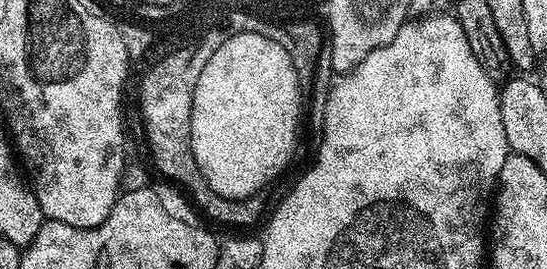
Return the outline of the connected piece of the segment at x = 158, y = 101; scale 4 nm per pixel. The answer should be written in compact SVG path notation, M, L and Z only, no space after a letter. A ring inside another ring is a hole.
M212 33L212 37L208 37L208 41L204 41L204 45L200 45L200 49L196 49L196 53L184 53L184 57L172 57L172 61L164 61L164 64L160 69L156 69L152 77L143 74L148 78L148 85L142 81L139 82L139 86L144 88L143 110L150 115L150 127L144 137L152 133L152 139L146 143L146 149L152 152L152 161L156 164L157 171L164 176L161 178L179 186L194 202L195 208L201 214L204 212L209 217L209 219L207 218L209 222L214 221L220 227L225 221L245 222L252 227L256 225L255 221L263 222L266 214L273 208L274 197L272 201L271 192L258 192L253 197L244 197L240 201L231 201L218 195L201 175L192 150L194 87L198 87L198 75L202 75L202 67L206 67L210 55L214 55L214 51L218 51L216 45L222 47L220 37L224 37L224 33Z

